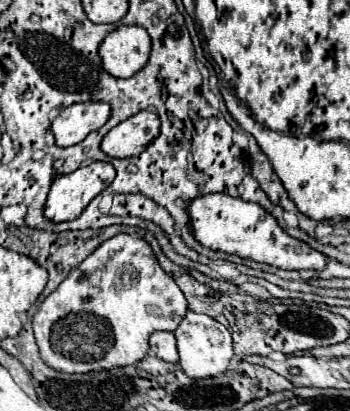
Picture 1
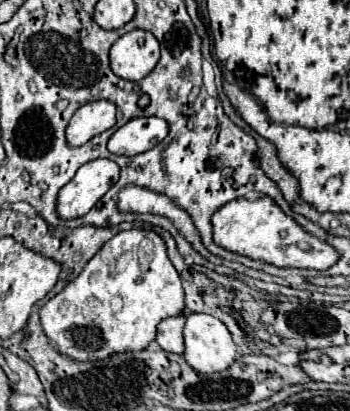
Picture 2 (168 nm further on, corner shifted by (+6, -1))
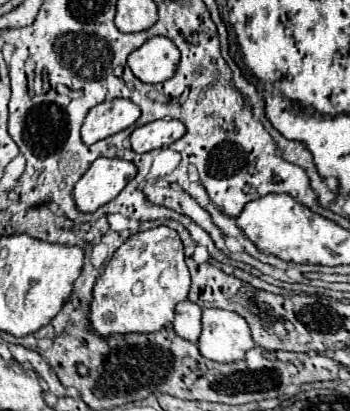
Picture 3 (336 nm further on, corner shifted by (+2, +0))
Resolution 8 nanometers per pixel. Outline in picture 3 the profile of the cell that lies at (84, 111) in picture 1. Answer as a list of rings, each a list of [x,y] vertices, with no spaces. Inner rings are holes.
[[[130,99],[104,101],[92,107],[90,113],[86,115],[82,125],[82,141],[86,145],[92,145],[100,139],[116,135],[122,129],[132,127],[138,117],[140,117],[140,109]]]

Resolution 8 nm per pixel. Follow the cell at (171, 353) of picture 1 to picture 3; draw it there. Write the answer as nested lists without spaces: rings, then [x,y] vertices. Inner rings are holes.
[[[190,299],[182,301],[176,307],[176,317],[174,317],[174,331],[188,341],[198,341],[200,333],[202,333],[202,307]]]

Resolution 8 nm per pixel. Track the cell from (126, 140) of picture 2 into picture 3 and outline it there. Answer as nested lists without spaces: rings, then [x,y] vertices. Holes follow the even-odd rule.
[[[158,119],[144,127],[134,129],[130,143],[136,153],[148,153],[154,149],[162,149],[178,141],[186,133],[186,127],[178,119]]]

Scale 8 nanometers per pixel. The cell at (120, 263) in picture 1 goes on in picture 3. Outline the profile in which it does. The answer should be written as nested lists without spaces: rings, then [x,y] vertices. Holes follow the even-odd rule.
[[[156,227],[150,231],[142,231],[132,235],[110,259],[102,277],[94,285],[94,299],[90,305],[90,321],[92,327],[108,337],[112,333],[154,333],[172,323],[174,309],[180,301],[188,297],[190,289],[190,273],[184,263],[184,247],[178,233],[170,227]]]

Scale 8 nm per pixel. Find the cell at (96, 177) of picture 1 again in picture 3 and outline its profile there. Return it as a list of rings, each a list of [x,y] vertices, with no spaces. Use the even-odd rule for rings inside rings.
[[[114,157],[96,159],[74,187],[74,201],[82,213],[92,213],[112,201],[138,173],[132,161]]]

